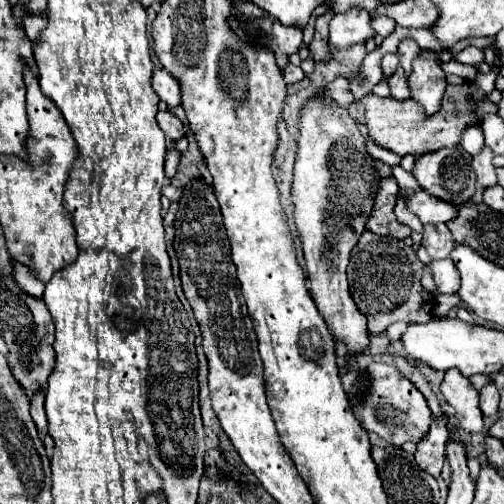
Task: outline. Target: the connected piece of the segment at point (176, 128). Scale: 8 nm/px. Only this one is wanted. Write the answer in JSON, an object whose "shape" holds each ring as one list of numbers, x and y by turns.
{"shape":[[159,112,157,114,157,124,159,124,159,128,165,132,165,136,169,140,179,140,179,138,185,136,181,120,177,116,173,116,171,112]]}

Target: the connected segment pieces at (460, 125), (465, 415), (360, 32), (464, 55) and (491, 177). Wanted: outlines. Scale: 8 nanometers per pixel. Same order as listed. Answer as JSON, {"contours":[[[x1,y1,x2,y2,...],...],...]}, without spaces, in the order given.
{"contours":[[[465,82,461,86,447,84,441,110,433,116,423,116,423,108,413,100,395,100,395,98,379,98,375,94,363,96,359,102,353,102,353,106,359,104,365,110,365,128,367,138,371,138,375,144,399,154,399,156,423,156,427,152,435,152,447,146,457,146,461,140,461,132,469,124,479,124,483,114,497,112,497,104,491,104,485,100,485,92,477,90,471,82]],[[455,368,447,370,441,384,445,400,455,408,453,426,477,434,483,430,483,414,479,412,479,392]],[[351,8,349,12,335,14,331,20,331,34,329,46,331,48,349,48,353,44,365,42,367,38,375,36,373,28,369,26,371,16,363,8]],[[469,46,469,48,465,48,463,52,459,52,459,54,455,56,455,60,461,62,461,64,477,66,477,64,481,64,481,62,485,60,485,54,483,54,483,50,479,50,479,48,475,48,475,46]],[[487,144,483,146,483,150,479,154,473,156,473,168,475,168,475,174,477,174,477,194,471,198,475,204,479,204,481,194,487,186,493,186,497,184,497,176,495,176,495,166,493,166,493,158,495,158,495,152,491,152,491,148,487,148]]]}

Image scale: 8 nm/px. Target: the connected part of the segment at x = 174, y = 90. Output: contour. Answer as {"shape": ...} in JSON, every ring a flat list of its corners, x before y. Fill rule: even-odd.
{"shape":[[155,70,151,82,153,82,153,90,157,92,157,96,159,96,169,108,181,104,181,90,179,90,177,80,175,80,171,74,167,74,165,70]]}

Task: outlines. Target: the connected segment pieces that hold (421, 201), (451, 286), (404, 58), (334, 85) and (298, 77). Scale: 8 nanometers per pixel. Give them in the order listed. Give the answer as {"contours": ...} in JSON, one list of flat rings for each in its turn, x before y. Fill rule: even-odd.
{"contours":[[[415,190,407,198,407,210,415,214,421,224,439,224,449,222,453,216,457,216,457,208,453,204,447,204,423,190]],[[449,258,443,260,431,260,423,270,433,274,433,280,443,294,455,294,459,290,459,272,455,264]],[[403,40,403,42,399,44,397,52,399,52,401,66,403,66,405,74,407,74,407,76,411,76,411,72,413,72,413,60,421,54,421,48,417,46,417,42,415,42,415,40]],[[339,76,323,88,323,96,329,96,339,106,349,106,353,102,353,94,349,92,349,80]],[[287,64,283,76,285,76,285,82,287,82,287,84,295,84,295,82,301,82,301,80,305,78,301,66,295,66,295,64]]]}

